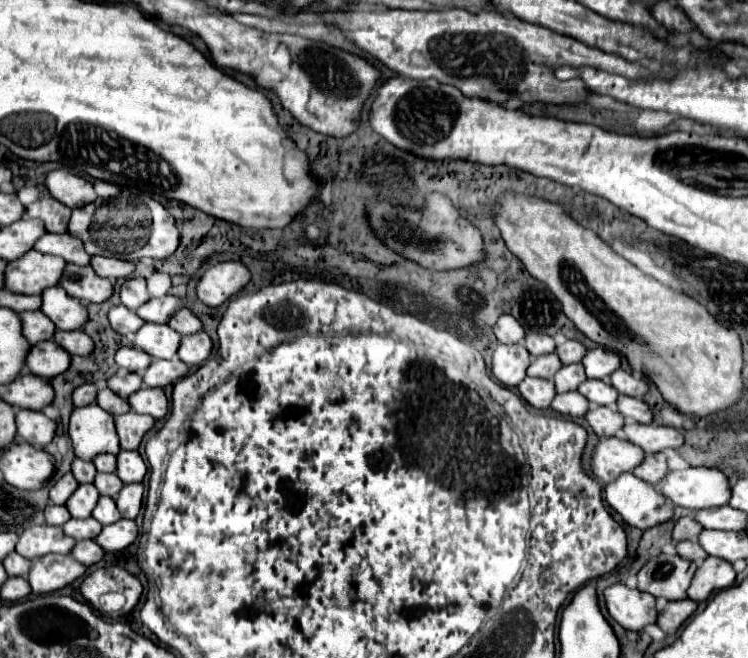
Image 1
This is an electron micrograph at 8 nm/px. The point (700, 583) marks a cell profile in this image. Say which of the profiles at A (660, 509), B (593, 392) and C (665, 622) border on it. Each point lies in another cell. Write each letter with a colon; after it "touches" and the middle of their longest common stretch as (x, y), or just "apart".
A: apart
B: apart
C: touches (692, 599)

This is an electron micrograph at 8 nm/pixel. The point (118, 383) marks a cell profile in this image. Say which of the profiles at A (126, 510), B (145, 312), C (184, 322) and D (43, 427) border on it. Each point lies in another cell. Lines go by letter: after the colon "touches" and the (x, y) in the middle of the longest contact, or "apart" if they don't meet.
A: apart
B: apart
C: apart
D: apart

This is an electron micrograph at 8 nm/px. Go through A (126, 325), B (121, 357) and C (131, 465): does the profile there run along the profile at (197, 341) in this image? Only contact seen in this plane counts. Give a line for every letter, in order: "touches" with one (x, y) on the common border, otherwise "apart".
A: apart
B: apart
C: apart

